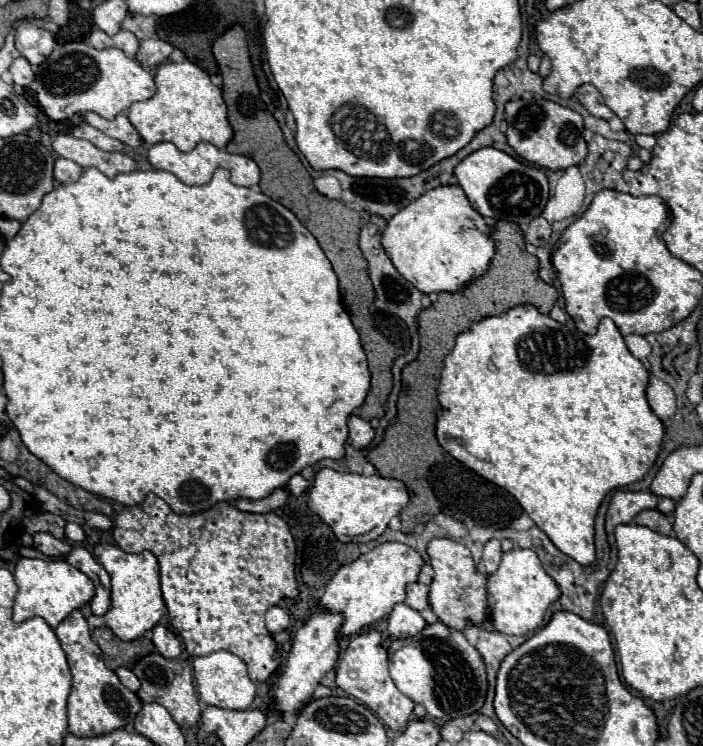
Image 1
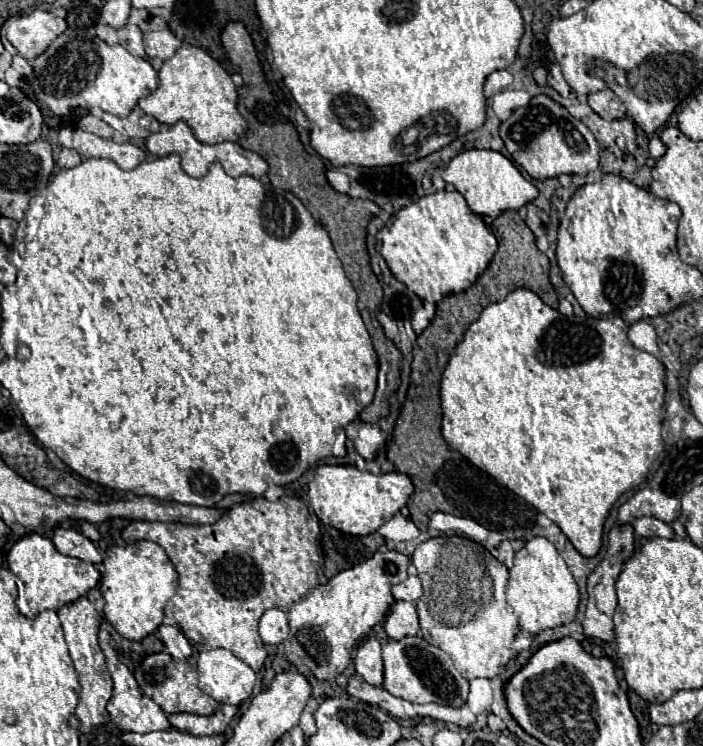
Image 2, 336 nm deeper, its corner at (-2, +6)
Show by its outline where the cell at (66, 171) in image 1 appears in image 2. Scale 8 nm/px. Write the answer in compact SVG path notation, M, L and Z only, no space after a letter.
M62 149L58 155L58 167L60 169L70 169L82 163L82 157L74 149Z

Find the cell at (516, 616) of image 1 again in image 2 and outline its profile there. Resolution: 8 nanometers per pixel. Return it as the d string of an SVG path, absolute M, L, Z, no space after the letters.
M546 537L530 539L514 557L510 581L506 589L508 605L520 619L520 627L528 633L540 633L574 621L578 611L578 585L556 547Z

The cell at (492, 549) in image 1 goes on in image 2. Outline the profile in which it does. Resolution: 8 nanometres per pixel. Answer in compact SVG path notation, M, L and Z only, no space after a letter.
M502 541L500 545L498 545L498 549L496 549L496 559L498 561L502 561L508 569L512 567L512 559L514 559L514 549L512 549L512 545L510 545L510 541Z

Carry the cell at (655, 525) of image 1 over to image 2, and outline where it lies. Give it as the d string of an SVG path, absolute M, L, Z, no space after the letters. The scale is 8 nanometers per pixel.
M640 517L634 521L634 533L644 539L652 537L664 537L664 539L674 539L674 531L668 523L662 523L654 517Z

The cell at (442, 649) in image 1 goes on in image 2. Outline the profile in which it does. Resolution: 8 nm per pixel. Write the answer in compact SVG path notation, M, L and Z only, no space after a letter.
M404 637L400 641L388 641L382 647L384 659L384 683L382 687L400 699L410 703L440 703L448 707L460 707L466 703L468 681L456 671L450 657L442 649L426 643L422 637Z

